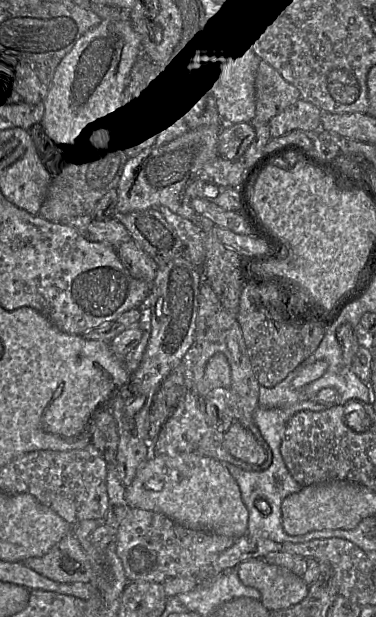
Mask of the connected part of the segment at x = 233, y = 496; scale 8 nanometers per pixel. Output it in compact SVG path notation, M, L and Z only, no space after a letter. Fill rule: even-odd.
M197 452L151 455L138 468L124 495L131 508L161 513L189 529L207 531L236 539L247 534L249 512L242 500L237 481L222 461Z

